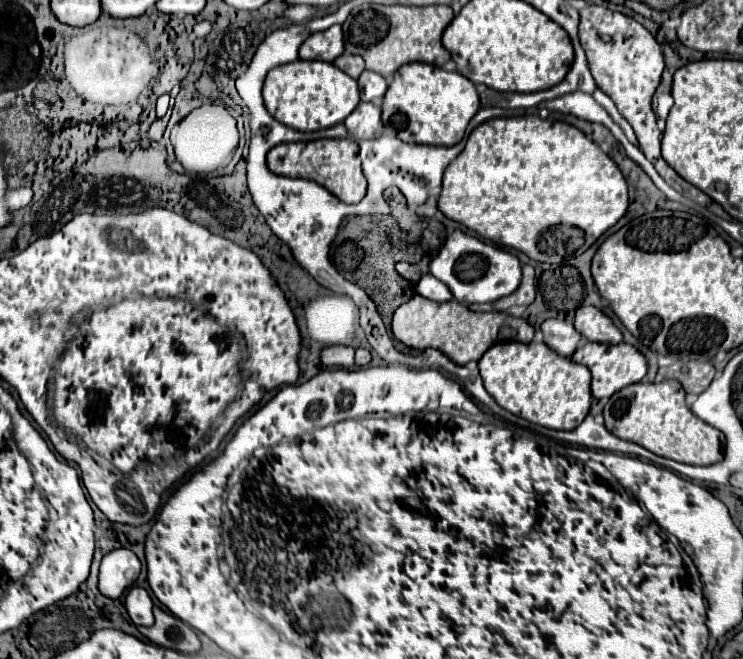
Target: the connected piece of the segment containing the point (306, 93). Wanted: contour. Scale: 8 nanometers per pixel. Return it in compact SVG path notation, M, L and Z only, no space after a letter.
M292 61L288 65L274 67L264 81L262 89L264 105L268 113L298 131L320 131L336 123L342 123L358 105L358 83L344 71L326 61Z

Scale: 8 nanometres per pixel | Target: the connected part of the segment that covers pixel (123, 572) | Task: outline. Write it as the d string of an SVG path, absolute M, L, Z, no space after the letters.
M128 549L110 551L100 565L100 581L98 589L108 599L122 599L124 593L136 583L140 577L142 563Z

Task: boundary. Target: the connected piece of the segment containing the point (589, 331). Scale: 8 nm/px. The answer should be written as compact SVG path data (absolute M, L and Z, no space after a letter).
M580 307L576 311L574 327L588 341L610 343L610 345L616 345L622 341L620 329L612 323L612 319L608 315L604 315L596 307Z

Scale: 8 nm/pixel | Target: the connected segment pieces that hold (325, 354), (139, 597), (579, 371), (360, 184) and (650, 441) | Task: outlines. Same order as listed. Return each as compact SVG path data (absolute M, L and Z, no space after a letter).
M328 347L320 353L320 361L326 367L342 367L352 369L354 367L354 349L352 347Z
M132 587L126 593L126 609L130 613L130 619L136 625L144 625L144 627L152 625L152 607L154 607L154 603L146 589Z
M496 343L480 359L480 375L486 391L502 409L548 429L572 431L590 411L590 371L568 357L560 357L544 343Z
M318 139L308 143L282 143L268 151L266 165L276 175L316 181L344 203L358 203L366 195L366 179L360 169L358 143L352 139Z
M674 379L634 383L612 395L604 405L606 427L624 441L634 441L660 457L682 461L686 465L712 465L722 461L722 433L698 419L684 397L684 387Z

